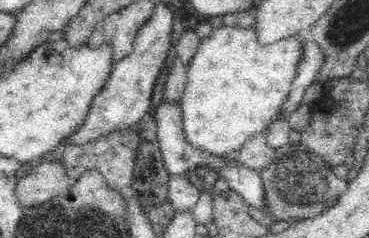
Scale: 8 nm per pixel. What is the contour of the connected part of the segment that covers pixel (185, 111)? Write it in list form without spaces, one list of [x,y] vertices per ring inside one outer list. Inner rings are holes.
[[[256,24],[252,26],[220,26],[212,29],[209,36],[200,41],[190,68],[186,70],[187,82],[180,110],[184,132],[192,145],[208,151],[226,155],[235,153],[252,135],[264,132],[274,120],[285,98],[289,95],[292,82],[298,76],[300,64],[304,62],[307,34],[287,36],[278,42],[264,44]]]

